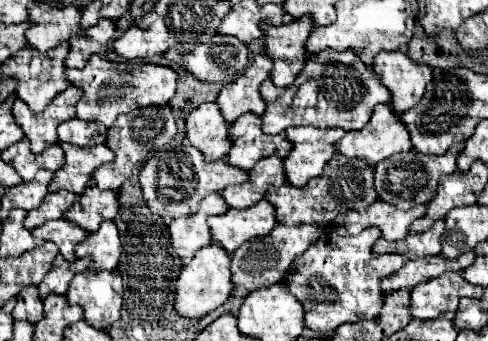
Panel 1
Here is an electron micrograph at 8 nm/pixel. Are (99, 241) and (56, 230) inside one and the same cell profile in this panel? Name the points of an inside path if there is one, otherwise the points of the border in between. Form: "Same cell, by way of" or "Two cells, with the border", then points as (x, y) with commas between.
Two cells, with the border (76, 259), (74, 254), (74, 248), (78, 246), (79, 243), (82, 243), (90, 234)

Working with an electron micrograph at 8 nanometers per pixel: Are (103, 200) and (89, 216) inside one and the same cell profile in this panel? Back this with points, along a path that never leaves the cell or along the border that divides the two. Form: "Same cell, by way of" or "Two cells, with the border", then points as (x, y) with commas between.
Same cell, by way of (94, 204)

